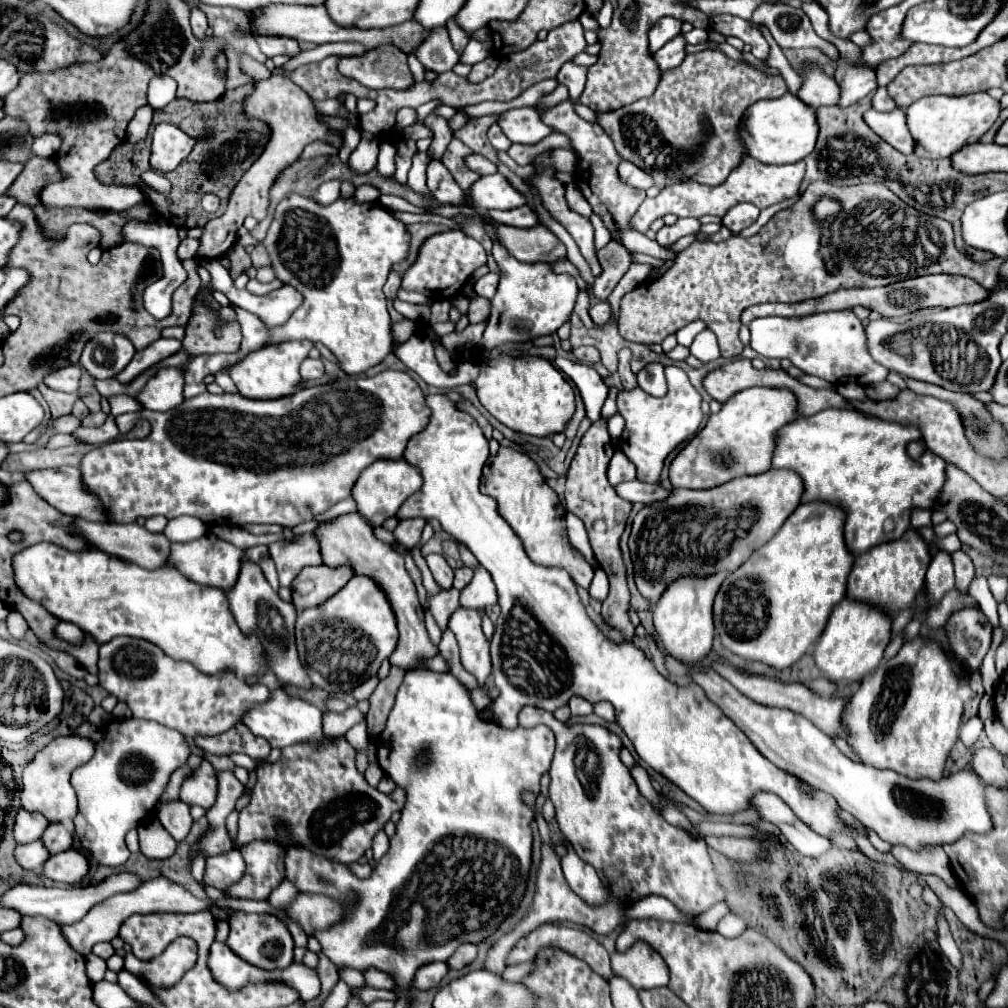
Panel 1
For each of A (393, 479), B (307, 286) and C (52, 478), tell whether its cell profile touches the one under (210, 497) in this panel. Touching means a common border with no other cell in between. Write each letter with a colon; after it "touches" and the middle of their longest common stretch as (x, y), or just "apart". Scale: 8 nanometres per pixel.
A: touches (367, 466)
B: touches (196, 395)
C: touches (93, 495)

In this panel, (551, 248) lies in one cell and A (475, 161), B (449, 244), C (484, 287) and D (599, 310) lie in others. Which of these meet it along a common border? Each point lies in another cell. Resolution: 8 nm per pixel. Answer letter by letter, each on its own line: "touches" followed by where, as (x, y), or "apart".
A: apart
B: apart
C: apart
D: apart

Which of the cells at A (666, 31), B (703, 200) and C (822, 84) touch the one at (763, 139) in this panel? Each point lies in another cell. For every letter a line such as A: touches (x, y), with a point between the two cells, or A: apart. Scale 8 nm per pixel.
A: apart
B: touches (772, 164)
C: touches (805, 102)

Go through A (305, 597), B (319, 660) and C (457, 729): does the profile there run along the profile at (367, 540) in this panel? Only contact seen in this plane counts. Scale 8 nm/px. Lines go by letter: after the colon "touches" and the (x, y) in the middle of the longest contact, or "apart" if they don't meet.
A: touches (341, 564)
B: touches (389, 603)
C: touches (416, 669)

